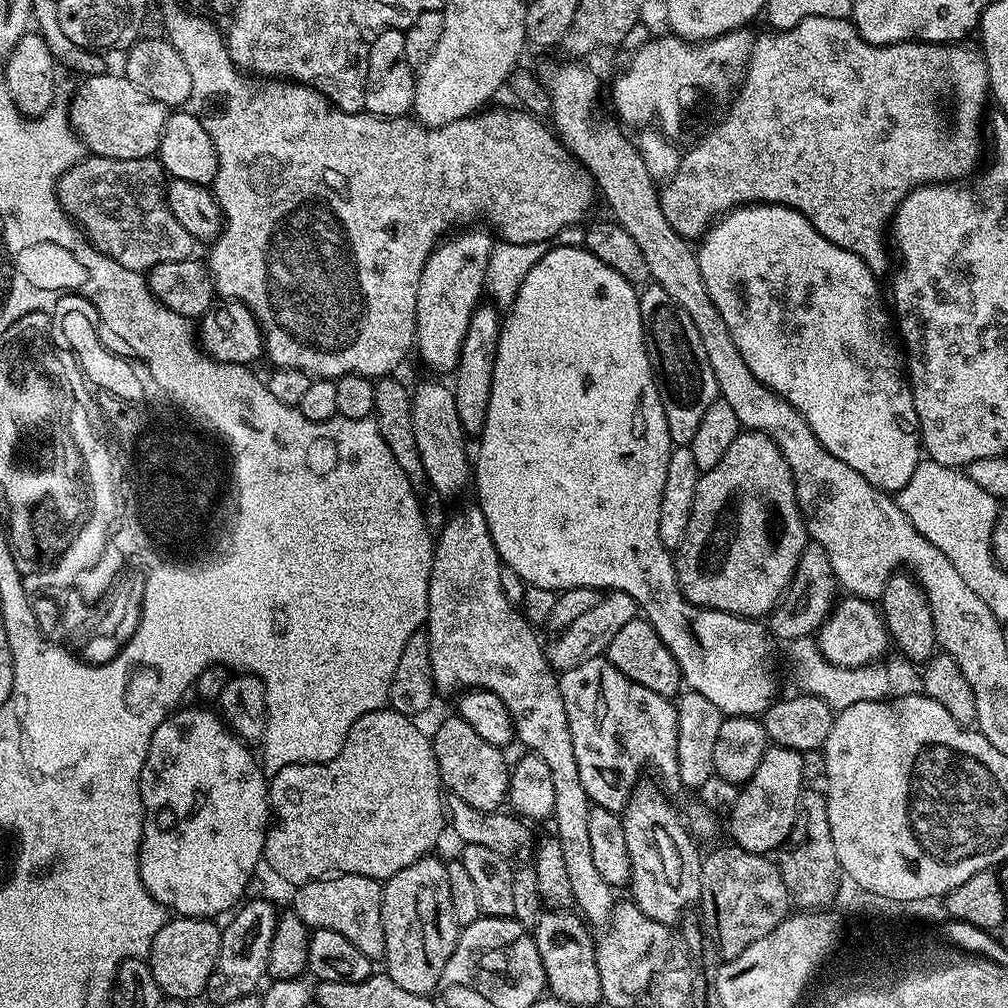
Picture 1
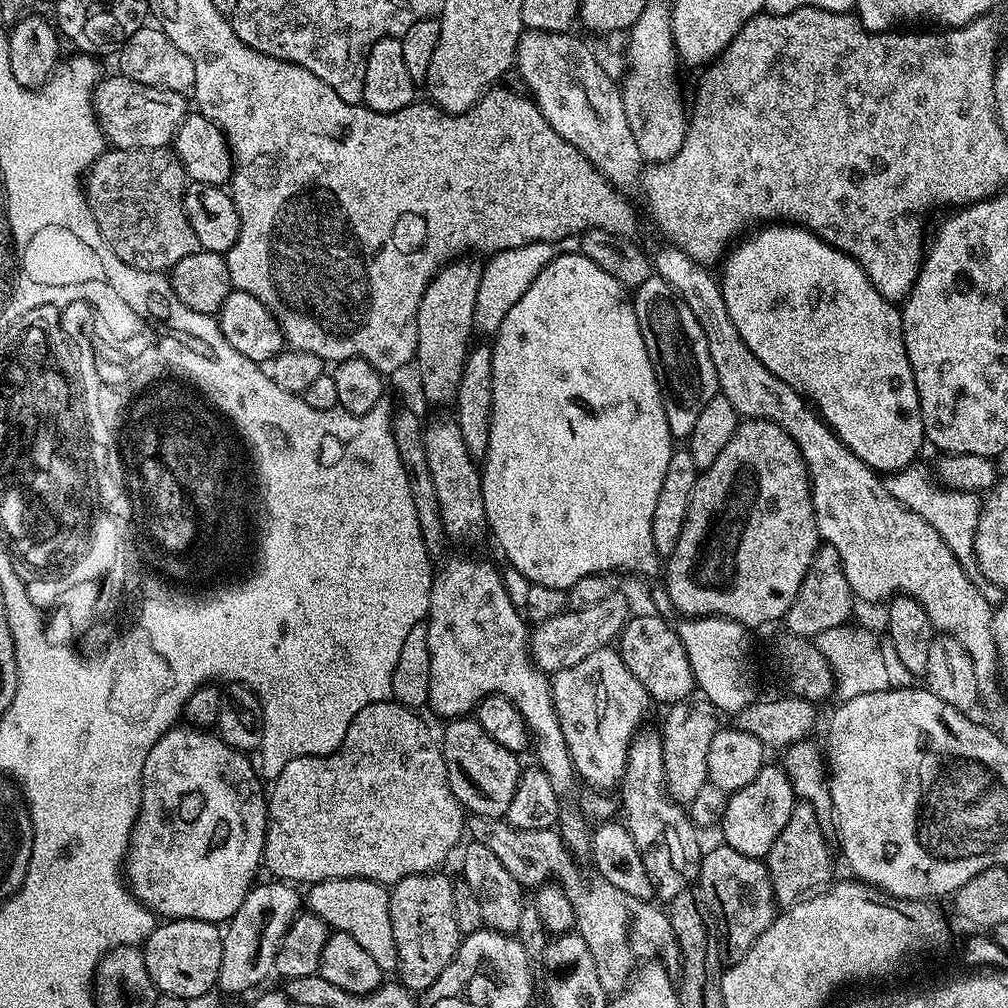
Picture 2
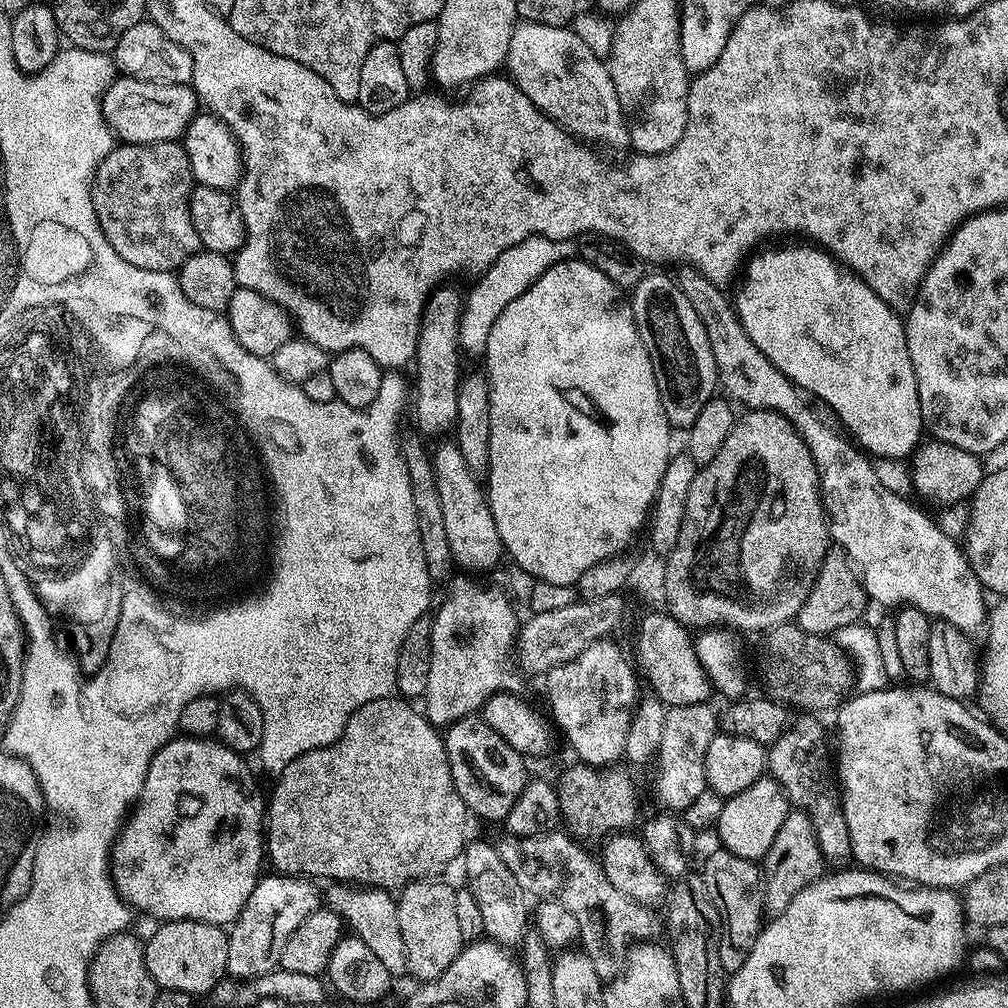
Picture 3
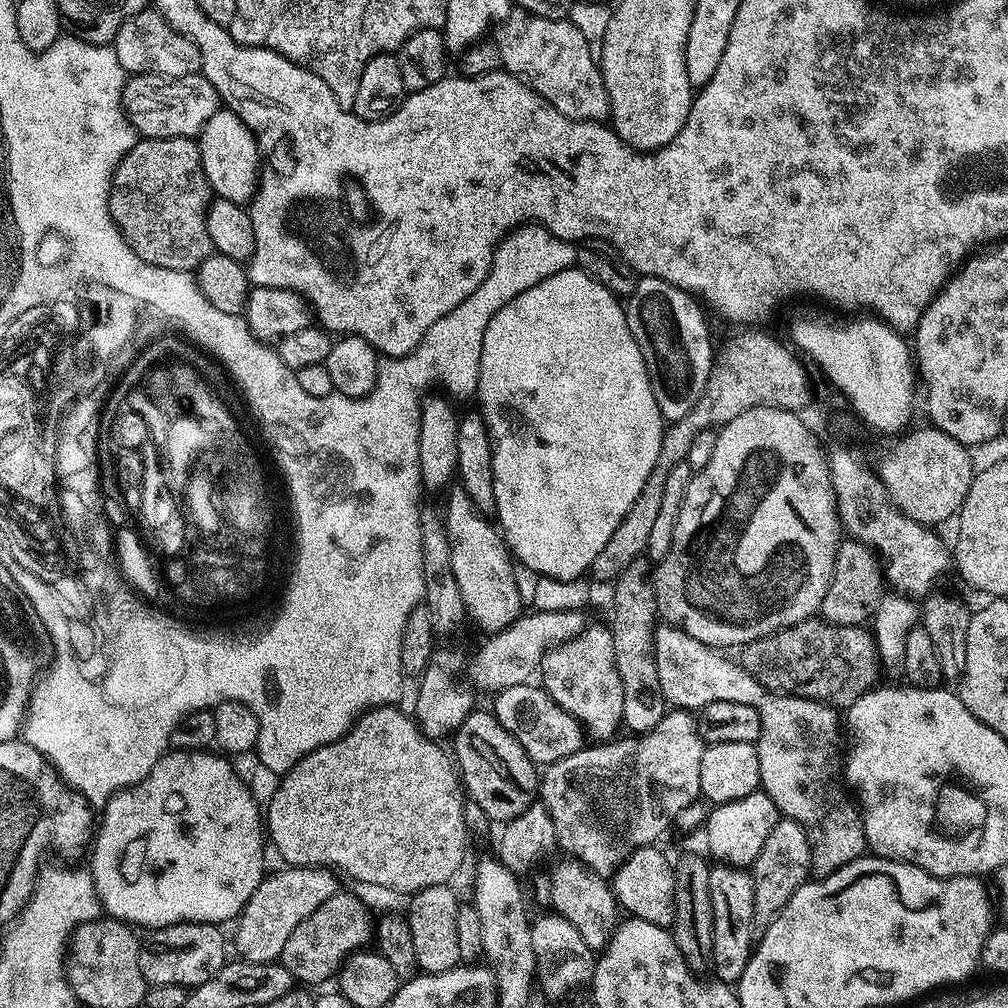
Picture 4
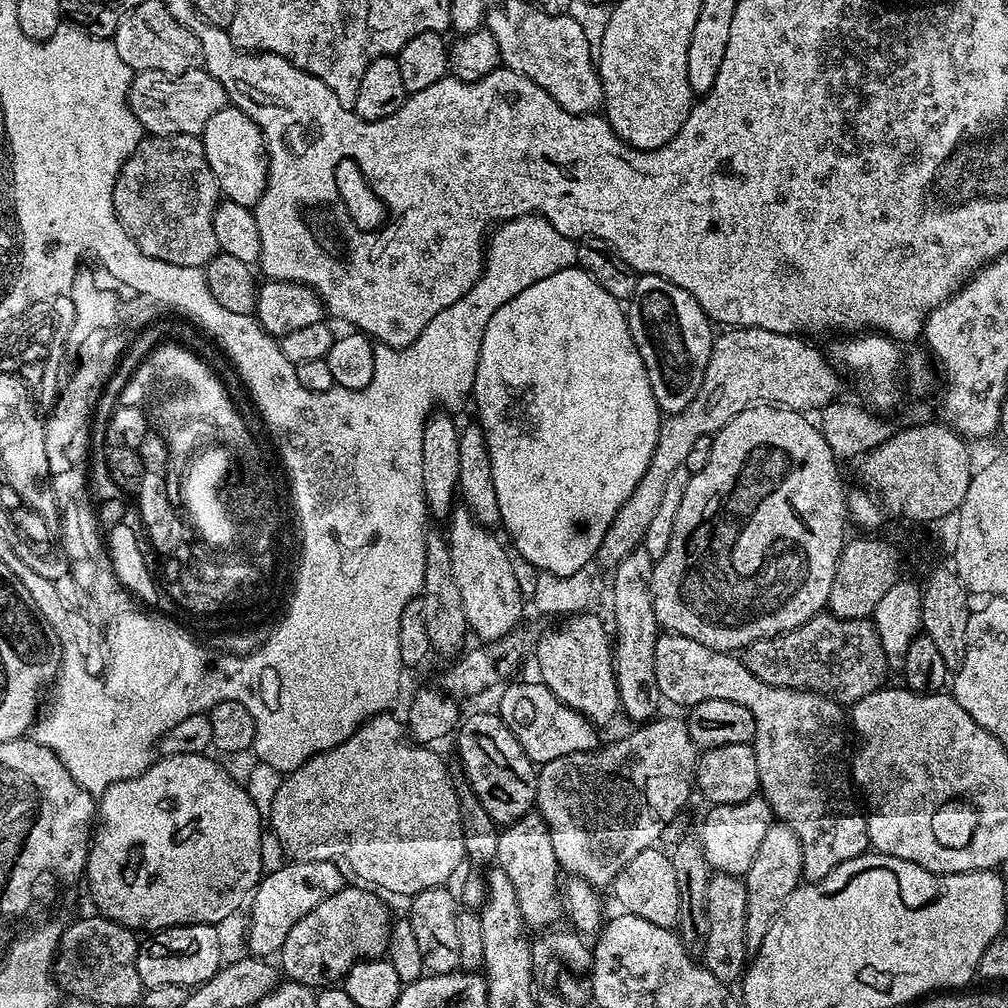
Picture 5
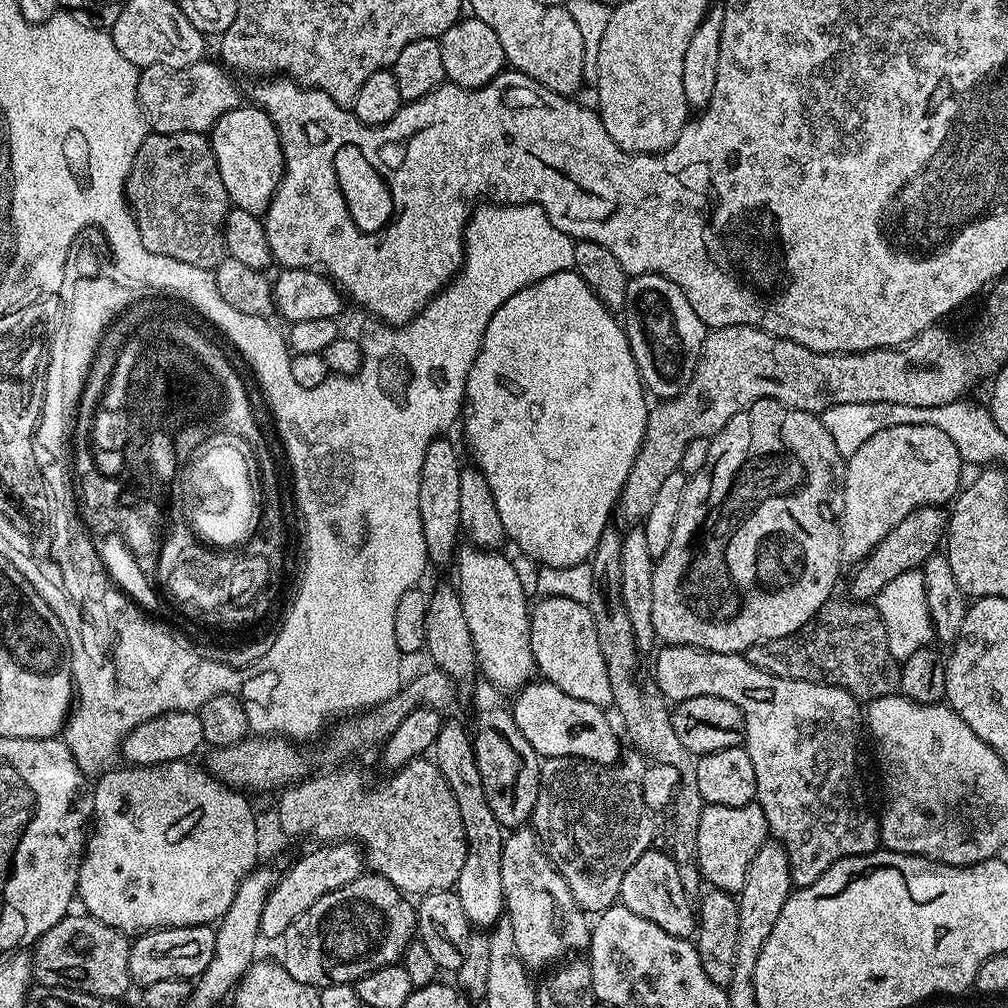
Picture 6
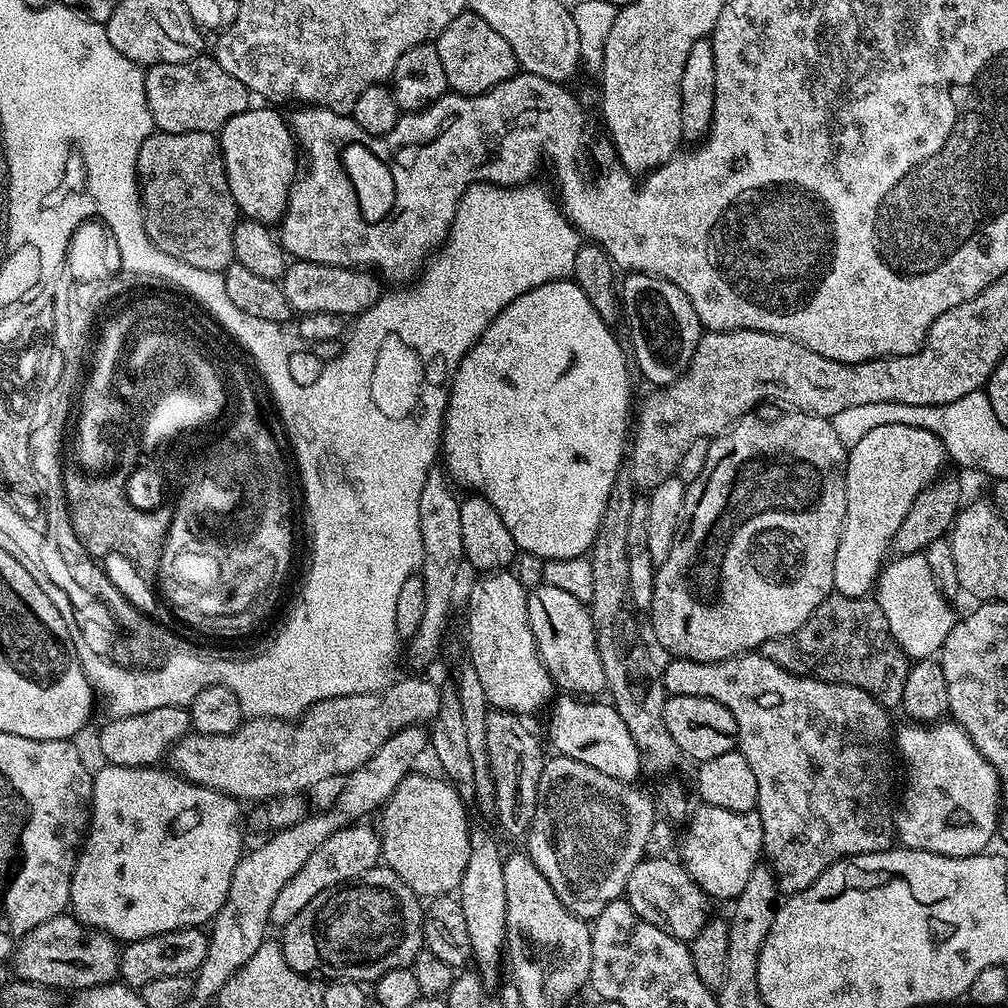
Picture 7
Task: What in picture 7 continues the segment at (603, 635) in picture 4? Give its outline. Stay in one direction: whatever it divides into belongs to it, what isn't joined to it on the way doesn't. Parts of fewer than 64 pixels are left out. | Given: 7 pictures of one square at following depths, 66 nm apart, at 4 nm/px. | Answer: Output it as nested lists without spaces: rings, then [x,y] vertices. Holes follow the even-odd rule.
[[[542,583],[529,591],[528,613],[540,661],[546,666],[553,685],[580,698],[595,697],[592,696],[595,692],[603,693],[606,677],[595,646],[594,622],[591,621],[589,605],[555,586]]]

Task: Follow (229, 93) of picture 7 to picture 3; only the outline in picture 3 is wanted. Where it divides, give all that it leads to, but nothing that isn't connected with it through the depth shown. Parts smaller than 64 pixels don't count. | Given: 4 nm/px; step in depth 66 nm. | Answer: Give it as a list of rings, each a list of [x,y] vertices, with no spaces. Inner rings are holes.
[[[120,76],[112,81],[101,100],[104,118],[115,137],[127,144],[157,144],[167,140],[179,141],[187,132],[190,122],[198,115],[198,97],[196,89],[188,84],[159,84],[149,80],[136,79],[133,76]]]

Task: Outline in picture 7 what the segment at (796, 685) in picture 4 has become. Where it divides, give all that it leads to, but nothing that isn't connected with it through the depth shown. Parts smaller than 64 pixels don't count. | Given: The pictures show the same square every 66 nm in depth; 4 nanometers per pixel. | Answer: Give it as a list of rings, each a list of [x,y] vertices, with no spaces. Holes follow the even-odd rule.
[[[828,596],[816,607],[814,614],[810,614],[810,618],[806,618],[806,622],[798,626],[796,632],[791,636],[767,640],[760,645],[758,652],[770,662],[774,662],[774,666],[792,672],[795,676],[811,676],[814,680],[825,680],[831,684],[845,684],[866,690],[866,694],[873,696],[888,710],[900,708],[902,689],[906,686],[906,674],[910,667],[909,657],[905,656],[890,634],[886,614],[882,614],[876,599],[868,596]]]

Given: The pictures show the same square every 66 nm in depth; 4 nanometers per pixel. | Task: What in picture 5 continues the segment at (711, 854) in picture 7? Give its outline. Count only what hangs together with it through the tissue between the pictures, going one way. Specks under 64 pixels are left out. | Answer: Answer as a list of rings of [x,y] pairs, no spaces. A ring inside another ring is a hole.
[[[755,795],[741,804],[718,804],[707,810],[698,843],[709,868],[725,876],[743,877],[750,870],[750,862],[754,862],[754,854],[758,854],[758,846],[762,846],[766,830],[774,823],[772,808]]]

